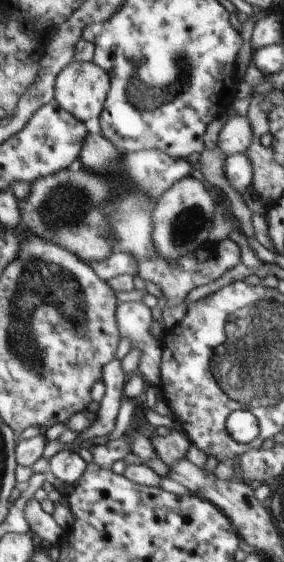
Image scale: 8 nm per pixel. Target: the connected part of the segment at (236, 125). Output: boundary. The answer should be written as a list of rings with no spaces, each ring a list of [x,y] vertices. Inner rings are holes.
[[[228,114],[219,132],[217,147],[226,155],[244,153],[254,138],[252,124],[248,116]]]

